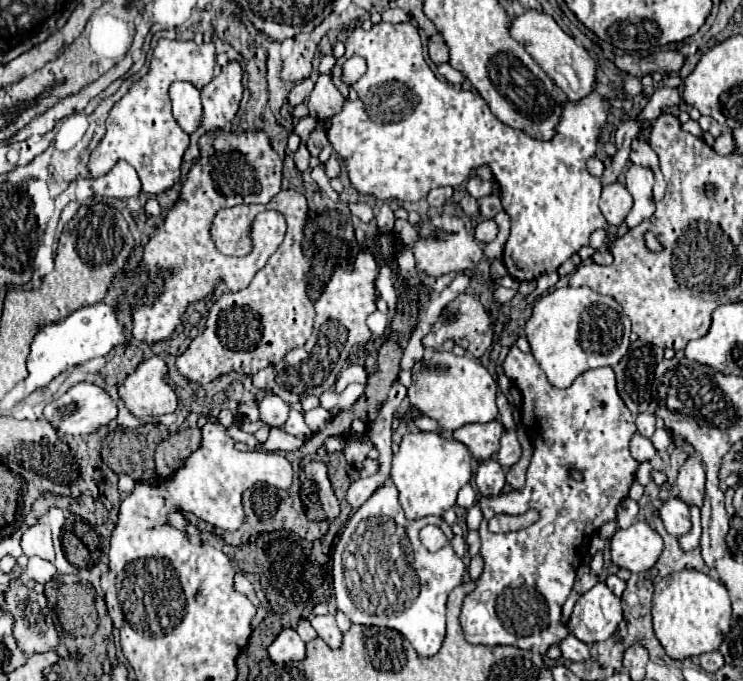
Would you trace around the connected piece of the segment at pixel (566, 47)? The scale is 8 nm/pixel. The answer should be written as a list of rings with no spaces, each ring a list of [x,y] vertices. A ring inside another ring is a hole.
[[[527,11],[525,15],[515,17],[515,19],[513,19],[513,25],[511,25],[511,37],[513,37],[515,41],[519,41],[519,43],[533,55],[533,59],[545,69],[545,73],[557,83],[557,87],[567,95],[569,101],[575,103],[575,101],[581,101],[583,97],[587,97],[589,93],[593,93],[595,81],[597,81],[595,61],[593,61],[591,55],[585,51],[585,47],[577,45],[575,39],[573,39],[571,35],[567,35],[567,33],[555,23],[555,19],[553,19],[551,15],[539,13],[539,11]],[[559,65],[569,65],[569,67],[573,67],[575,75],[579,77],[579,89],[577,89],[577,91],[573,91],[573,89],[567,85],[565,77],[555,71]]]

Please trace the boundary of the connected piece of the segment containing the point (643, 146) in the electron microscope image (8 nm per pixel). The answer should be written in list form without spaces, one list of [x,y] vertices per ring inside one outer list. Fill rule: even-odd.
[[[637,137],[631,143],[631,163],[643,165],[643,167],[653,167],[653,171],[659,169],[657,155],[655,155],[655,151],[651,149],[651,145],[643,137]]]

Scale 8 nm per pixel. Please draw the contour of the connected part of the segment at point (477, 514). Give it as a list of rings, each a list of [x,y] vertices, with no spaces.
[[[475,503],[475,505],[469,509],[469,513],[467,513],[467,525],[469,525],[469,529],[477,529],[479,523],[481,523],[481,517],[483,517],[481,505]]]

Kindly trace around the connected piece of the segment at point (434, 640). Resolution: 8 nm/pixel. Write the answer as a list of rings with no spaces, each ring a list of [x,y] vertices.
[[[393,483],[375,491],[367,503],[347,521],[335,551],[333,551],[333,591],[337,599],[337,609],[343,611],[351,623],[357,625],[377,625],[399,631],[421,657],[433,657],[445,639],[445,611],[449,593],[461,585],[465,575],[465,563],[453,553],[451,547],[443,547],[431,553],[419,541],[419,531],[425,525],[437,525],[447,539],[453,537],[451,527],[441,517],[425,517],[419,521],[407,521],[403,507],[397,499],[397,489]]]

